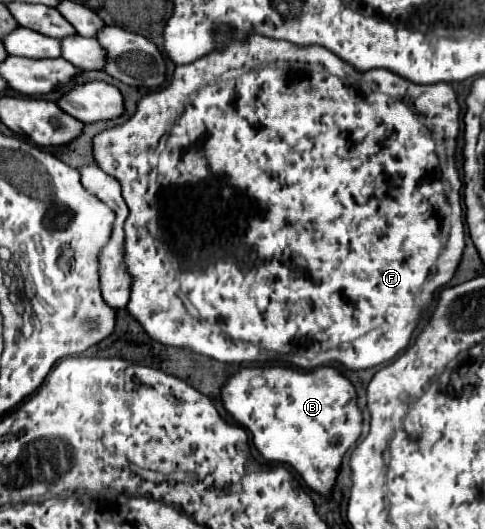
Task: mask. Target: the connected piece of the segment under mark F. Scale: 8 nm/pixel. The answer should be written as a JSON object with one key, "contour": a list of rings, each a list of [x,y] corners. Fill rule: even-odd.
{"contour":[[[224,25],[222,29],[224,29],[222,37],[226,43],[222,49],[214,49],[212,55],[206,55],[204,59],[196,59],[192,65],[176,67],[168,87],[142,95],[140,101],[136,103],[134,115],[128,121],[124,121],[122,125],[116,125],[112,129],[104,129],[92,139],[92,155],[98,163],[98,167],[122,183],[122,197],[130,209],[130,215],[124,223],[124,257],[122,257],[126,273],[132,277],[130,301],[126,305],[126,311],[144,327],[144,331],[154,341],[158,341],[162,345],[178,347],[178,349],[188,349],[192,353],[200,353],[200,355],[206,355],[206,357],[222,363],[267,364],[280,361],[280,363],[306,368],[306,370],[326,365],[326,363],[340,363],[350,371],[370,369],[380,363],[388,363],[390,359],[394,359],[400,351],[404,351],[408,347],[422,311],[426,311],[430,307],[434,291],[438,287],[446,285],[454,277],[454,269],[458,267],[462,253],[464,253],[465,224],[461,191],[463,182],[455,168],[454,173],[441,173],[440,159],[436,155],[434,131],[430,129],[430,125],[434,125],[438,131],[442,131],[442,141],[447,153],[455,151],[456,137],[460,133],[460,121],[458,121],[460,105],[456,101],[456,93],[450,83],[416,85],[386,69],[372,69],[366,73],[356,71],[352,65],[348,65],[346,61],[340,61],[334,53],[330,53],[328,49],[318,47],[318,45],[298,47],[288,41],[274,41],[264,35],[252,35],[246,41],[238,41],[230,33],[226,35],[226,29],[230,29],[230,27]],[[232,67],[244,67],[244,69],[252,69],[252,71],[244,71],[236,79],[219,81]],[[192,93],[196,93],[196,95],[188,103],[188,98]],[[300,105],[306,105],[306,113],[300,111]],[[164,137],[168,138],[164,149],[156,151],[160,139]],[[196,215],[212,215],[212,217],[200,219],[200,223],[198,223],[200,225],[200,251],[198,253],[206,253],[208,259],[206,259],[206,267],[188,269],[188,267],[192,267],[192,263],[196,263]],[[164,255],[168,255],[168,259],[172,259],[172,263],[176,263],[178,279],[176,279],[176,273],[172,271],[172,267],[168,267],[168,265],[164,267]],[[178,283],[180,283],[180,293],[184,293],[188,297],[190,305],[186,305],[185,301],[176,297]]]}

